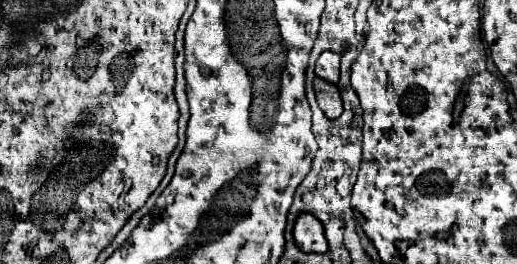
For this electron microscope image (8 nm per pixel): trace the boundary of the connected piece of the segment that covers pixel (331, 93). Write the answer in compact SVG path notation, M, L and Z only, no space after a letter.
M315 78L313 86L315 86L315 94L317 94L317 104L323 110L323 114L329 120L339 118L341 112L343 112L343 102L341 102L341 96L339 96L339 88L331 82L321 80L321 78Z

